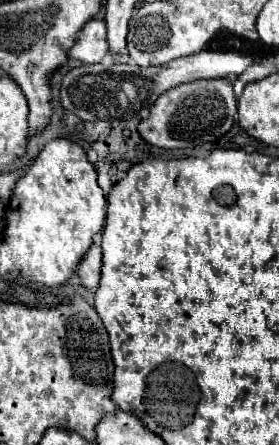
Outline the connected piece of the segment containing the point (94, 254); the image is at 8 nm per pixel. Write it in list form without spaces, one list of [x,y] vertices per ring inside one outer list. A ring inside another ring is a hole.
[[[96,238],[94,244],[90,246],[90,250],[82,256],[82,260],[78,264],[78,276],[80,276],[82,284],[86,288],[90,288],[92,292],[98,288],[98,282],[100,282],[100,266],[102,266],[102,250],[100,250],[100,242]]]

